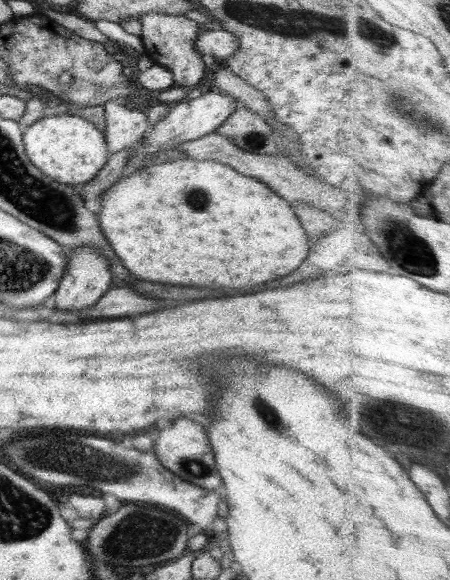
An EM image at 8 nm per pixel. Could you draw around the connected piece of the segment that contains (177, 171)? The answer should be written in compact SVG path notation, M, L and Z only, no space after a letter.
M181 158L150 164L127 176L122 175L118 182L100 194L94 207L103 235L128 272L136 278L229 290L225 291L225 298L232 298L236 296L236 290L238 296L262 292L254 290L254 286L280 282L280 278L296 270L308 256L308 238L290 206L284 197L278 196L262 181L243 175L228 164Z

